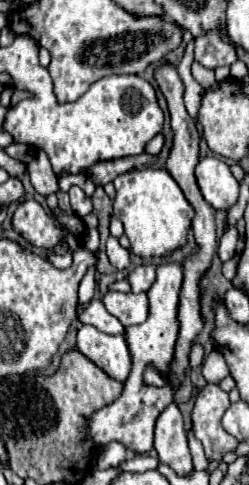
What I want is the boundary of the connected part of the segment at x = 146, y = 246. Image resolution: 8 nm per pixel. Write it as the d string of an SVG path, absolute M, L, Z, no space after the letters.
M142 168L130 170L114 180L116 198L114 198L114 216L124 224L124 232L130 238L132 252L142 258L152 256L170 256L176 248L186 242L186 234L192 224L194 210L180 192L176 180L168 170Z

